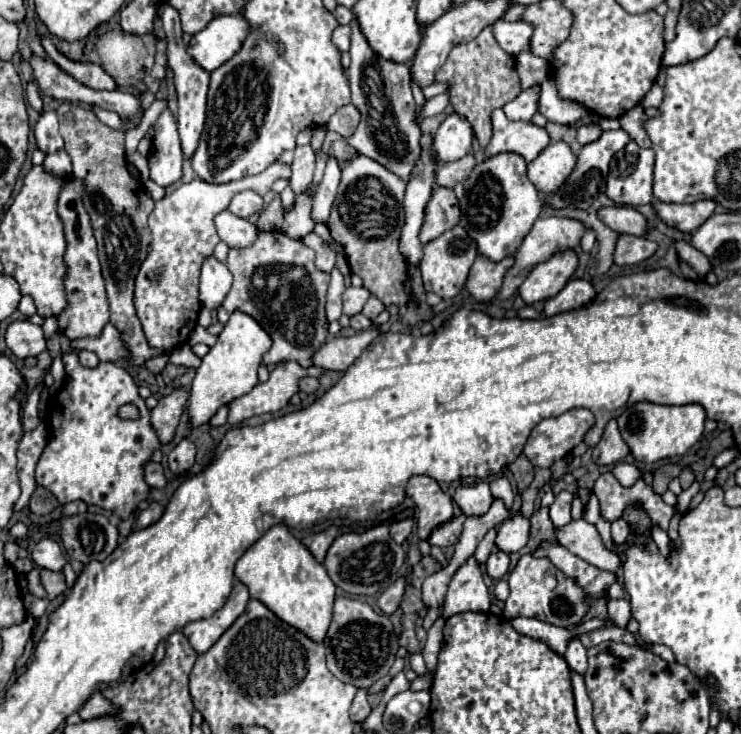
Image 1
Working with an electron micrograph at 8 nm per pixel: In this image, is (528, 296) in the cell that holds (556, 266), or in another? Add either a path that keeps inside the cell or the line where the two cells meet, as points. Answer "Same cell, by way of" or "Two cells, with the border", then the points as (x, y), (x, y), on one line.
Same cell, by way of (532, 278)

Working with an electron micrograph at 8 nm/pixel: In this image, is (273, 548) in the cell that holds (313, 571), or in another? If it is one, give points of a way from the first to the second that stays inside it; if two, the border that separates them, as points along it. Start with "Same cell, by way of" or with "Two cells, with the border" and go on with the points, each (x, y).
Same cell, by way of (304, 558)

